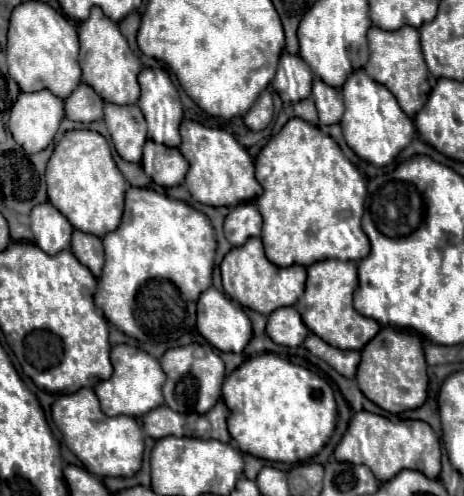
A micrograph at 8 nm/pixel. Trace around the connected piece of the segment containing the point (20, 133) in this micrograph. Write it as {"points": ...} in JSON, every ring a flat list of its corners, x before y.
{"points":[[43,88,39,92,21,92,19,98,17,98,17,102,11,108,9,130,11,130,13,138,15,138,15,142,27,154,35,154,35,152,47,148,53,142,63,116,65,116,65,112,63,112,63,100,59,100,51,90]]}

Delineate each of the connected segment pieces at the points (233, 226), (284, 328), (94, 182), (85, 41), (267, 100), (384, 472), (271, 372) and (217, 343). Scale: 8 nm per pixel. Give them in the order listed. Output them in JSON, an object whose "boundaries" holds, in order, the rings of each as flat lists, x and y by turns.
{"boundaries":[[[245,202,235,206,225,218,225,238,233,246,245,244,247,238,261,234,261,216,255,204]],[[283,306,283,308,277,308,273,314,269,314,267,334,277,344,299,346,303,344,309,330,293,306]],[[69,130,57,142,47,164,47,194,49,202,71,220,73,228,103,238,119,226,123,214,125,180,115,166,109,142,93,130]],[[91,8,91,16,79,24,79,42,81,42,81,54,79,64,83,70,83,82,91,84,99,96,103,96,105,102,113,104,135,104,139,100,139,70,141,62,131,52,125,36,119,32,119,26,103,16,101,8]],[[263,90,259,94,259,100,251,106,251,110,245,114,245,124,251,130,263,130,267,128,267,124,273,118,273,100,271,100,271,92]],[[371,412,353,414,349,428,345,430,339,446,335,448,335,460,365,464,373,470,377,480,391,480,401,470,417,470,427,478,437,478,441,472,441,446,437,434,427,422,421,420,391,420]],[[271,352,247,358,235,368,223,382,223,400,231,410,227,424,237,448,269,462,309,460,335,430,337,406,327,380]],[[213,286,199,296,197,330,221,352,243,352,251,340,251,320,243,308]]]}

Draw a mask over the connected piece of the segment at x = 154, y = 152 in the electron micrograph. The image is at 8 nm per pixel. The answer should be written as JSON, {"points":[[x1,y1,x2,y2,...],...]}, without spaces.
{"points":[[153,140,145,142,143,148,143,170,159,186,177,186,187,174,187,160,177,148,167,148,155,144]]}

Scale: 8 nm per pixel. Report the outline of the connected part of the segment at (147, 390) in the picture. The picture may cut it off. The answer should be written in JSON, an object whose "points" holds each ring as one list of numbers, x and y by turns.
{"points":[[115,344,111,348,111,364,113,364,111,378,101,380,95,386,95,394,101,402,101,410,107,416,127,414,127,416,137,418,137,416,147,414,151,408,157,408,159,404,163,404,161,388,163,388,165,376,157,358,153,358,141,348,135,348,129,344]]}

